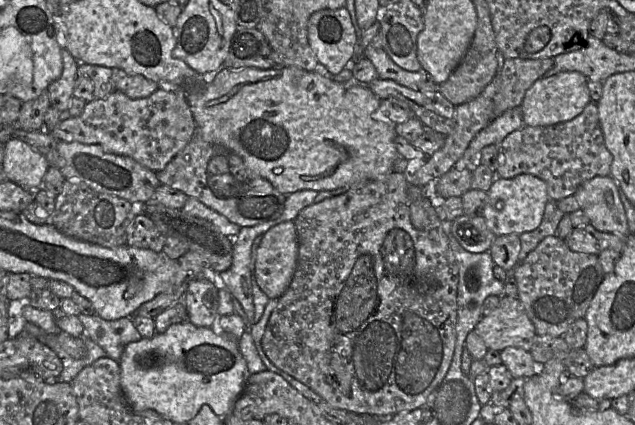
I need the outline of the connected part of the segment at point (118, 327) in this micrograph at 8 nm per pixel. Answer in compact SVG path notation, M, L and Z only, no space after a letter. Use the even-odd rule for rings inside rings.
M79 314L78 318L84 327L82 337L87 337L95 342L105 351L107 357L117 362L127 344L142 338L131 316L104 320L97 315Z

